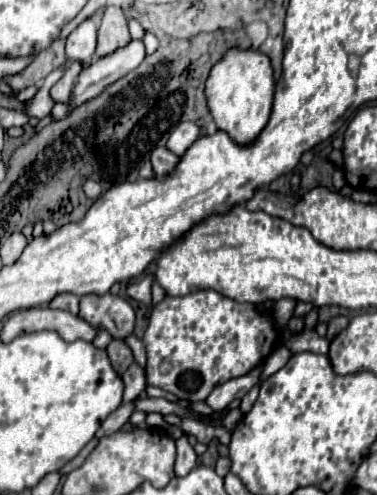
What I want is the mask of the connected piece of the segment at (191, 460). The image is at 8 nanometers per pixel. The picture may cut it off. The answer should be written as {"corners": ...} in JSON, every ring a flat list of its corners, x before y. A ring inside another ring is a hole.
{"corners":[[182,434,178,440,176,440,176,448,178,448,178,458,176,458,176,476,186,476,194,464,196,464,196,452,194,452,194,446,188,442,188,436]]}

